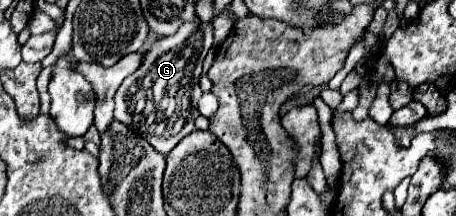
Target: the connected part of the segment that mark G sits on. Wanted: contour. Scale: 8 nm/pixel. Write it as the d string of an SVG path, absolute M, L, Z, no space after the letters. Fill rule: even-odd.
M187 22L183 24L175 36L161 38L159 42L153 44L153 48L145 54L141 68L123 80L115 94L115 118L135 130L141 138L145 138L155 150L161 154L169 154L181 138L191 134L195 130L195 120L199 118L199 98L201 98L201 88L199 88L199 76L201 76L201 64L213 44L213 30L211 24L199 24Z

